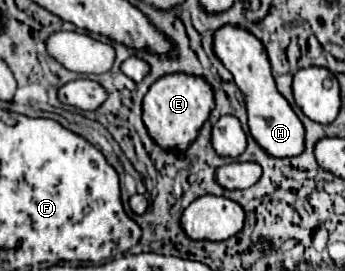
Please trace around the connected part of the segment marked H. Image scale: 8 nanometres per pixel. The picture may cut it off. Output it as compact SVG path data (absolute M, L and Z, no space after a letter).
M226 24L214 32L212 48L214 54L220 58L220 62L232 72L238 88L246 98L248 124L256 142L276 158L300 154L304 150L304 126L290 108L290 104L286 102L286 98L276 90L272 78L272 66L262 42L248 30L234 24Z

